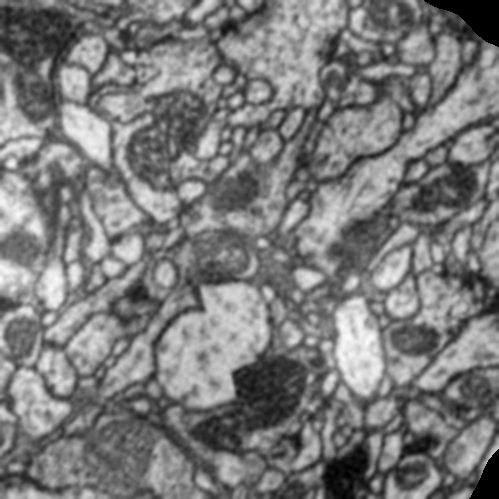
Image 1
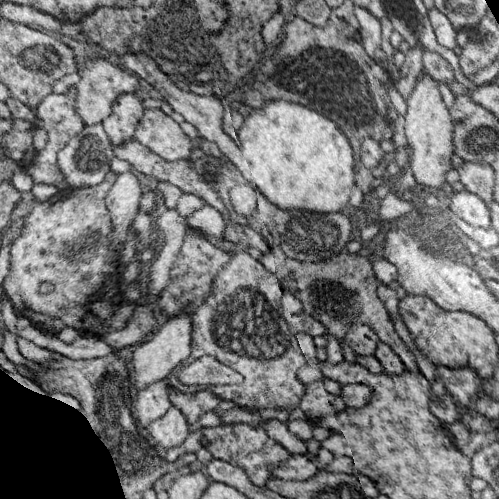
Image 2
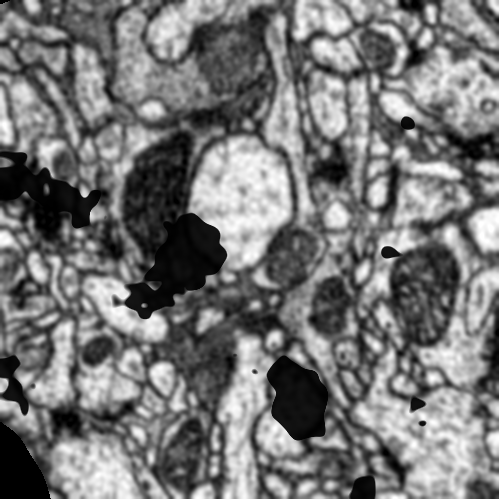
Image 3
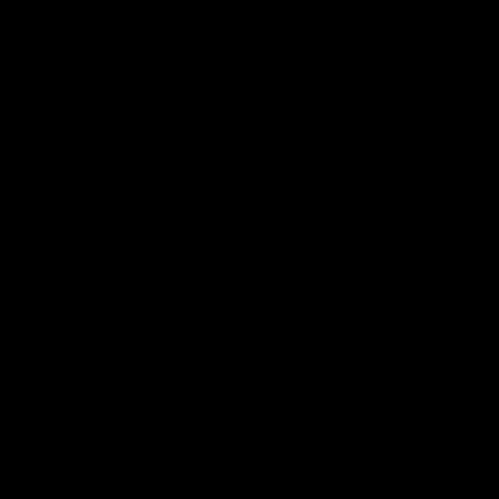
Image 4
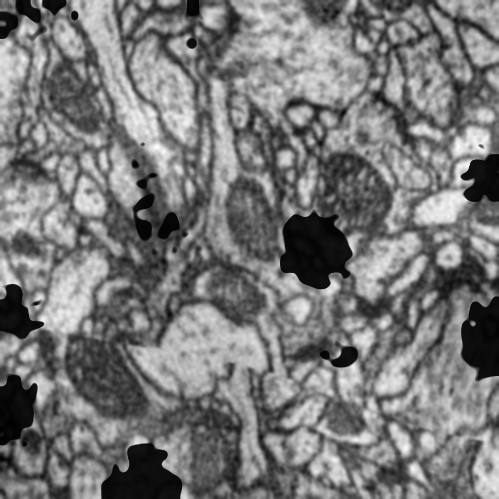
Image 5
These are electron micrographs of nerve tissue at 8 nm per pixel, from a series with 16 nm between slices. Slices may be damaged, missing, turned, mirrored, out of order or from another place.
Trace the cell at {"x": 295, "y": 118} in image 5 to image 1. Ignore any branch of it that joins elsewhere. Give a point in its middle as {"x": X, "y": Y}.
{"x": 257, "y": 92}

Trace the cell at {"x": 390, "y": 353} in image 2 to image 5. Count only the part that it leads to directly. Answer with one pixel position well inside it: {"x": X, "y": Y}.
{"x": 239, "y": 108}

